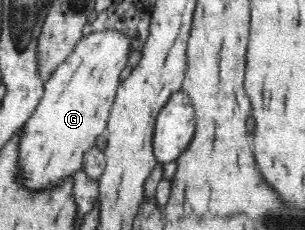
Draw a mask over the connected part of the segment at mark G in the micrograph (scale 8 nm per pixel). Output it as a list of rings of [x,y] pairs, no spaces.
[[[121,30],[96,31],[82,37],[75,50],[55,69],[51,79],[44,83],[44,94],[31,118],[21,129],[19,139],[20,181],[24,189],[51,190],[63,183],[63,178],[72,178],[82,170],[84,155],[91,148],[99,134],[106,133],[108,120],[116,92],[120,87],[120,75],[128,66],[131,40]]]

